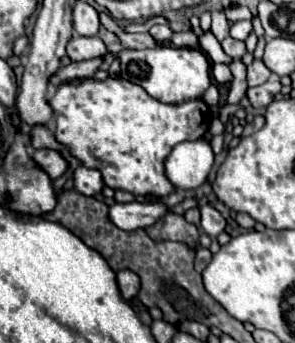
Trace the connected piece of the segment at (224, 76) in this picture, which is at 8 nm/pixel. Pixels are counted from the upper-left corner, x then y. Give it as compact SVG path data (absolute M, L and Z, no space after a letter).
M213 63L211 71L213 71L213 79L217 83L231 83L233 81L233 75L225 63Z

